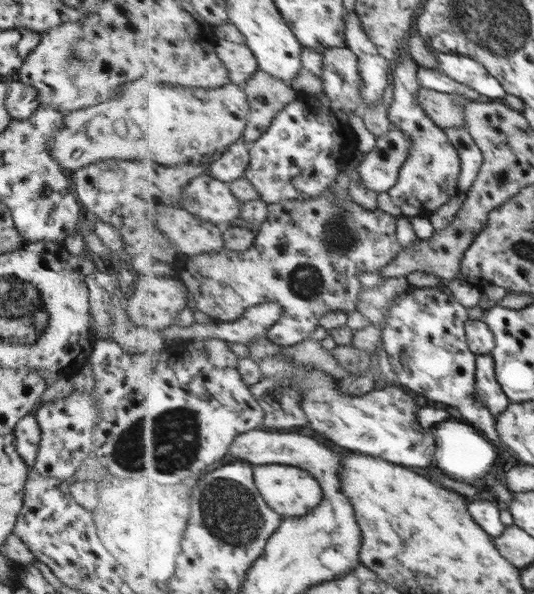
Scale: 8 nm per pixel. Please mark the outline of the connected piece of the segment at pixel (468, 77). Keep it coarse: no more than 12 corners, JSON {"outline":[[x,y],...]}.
{"outline":[[432,49],[437,69],[477,90],[486,100],[507,90],[471,56]]}

